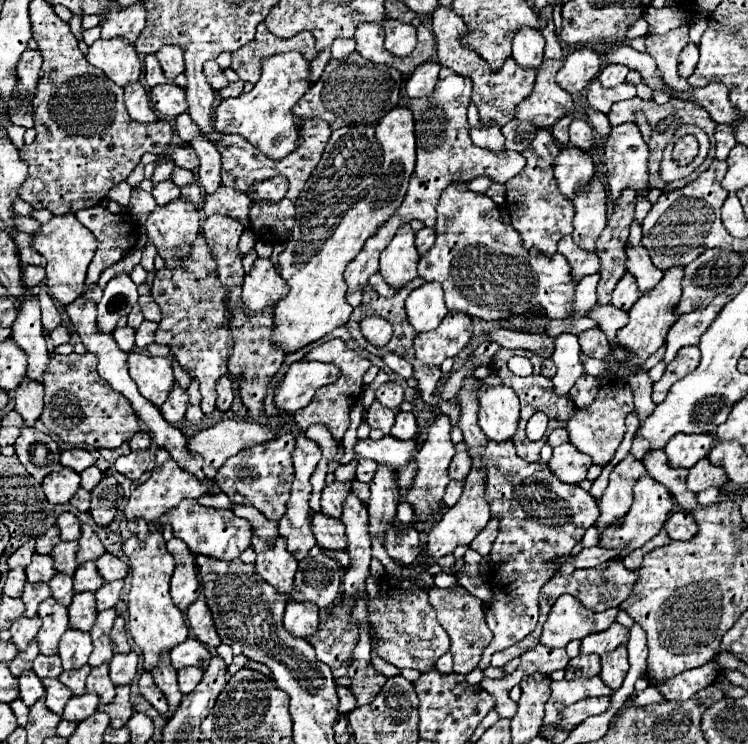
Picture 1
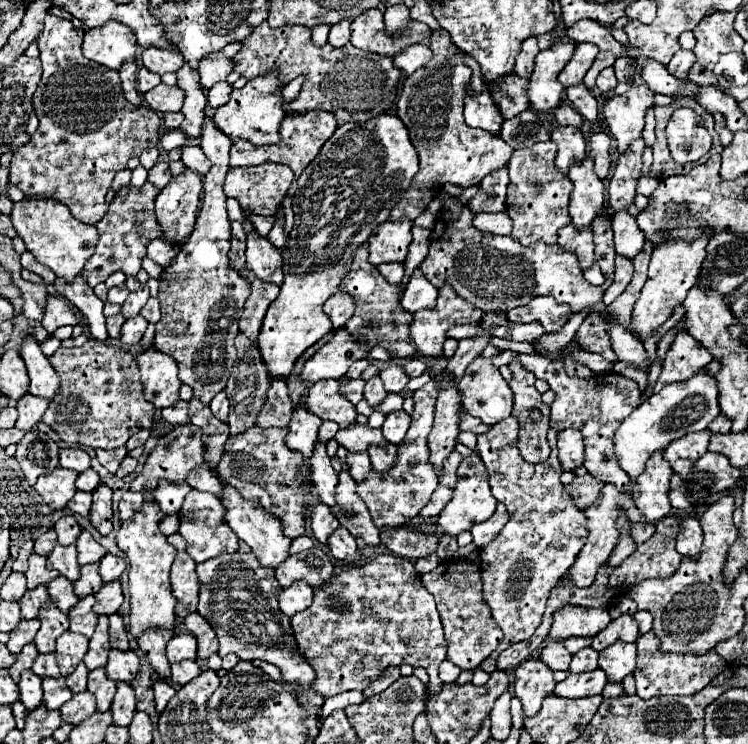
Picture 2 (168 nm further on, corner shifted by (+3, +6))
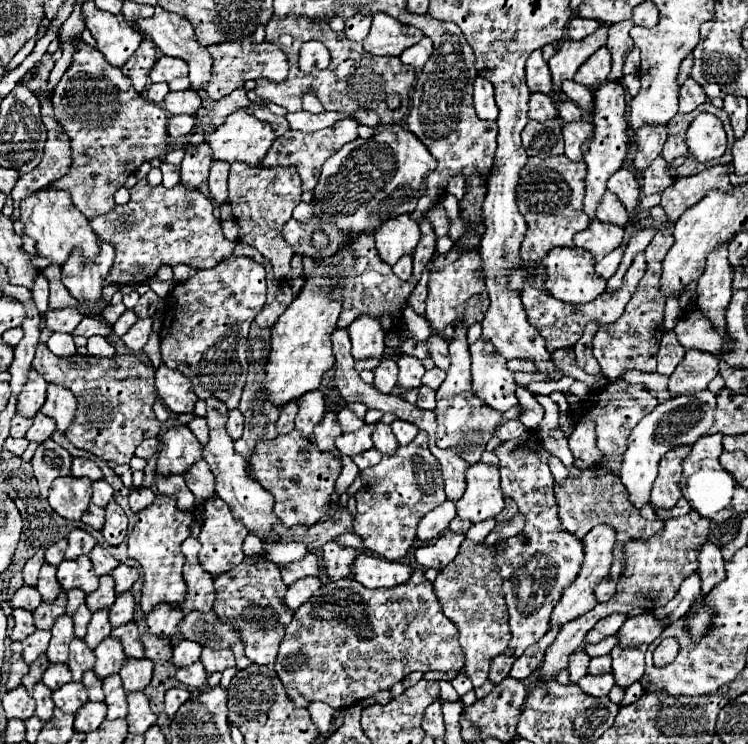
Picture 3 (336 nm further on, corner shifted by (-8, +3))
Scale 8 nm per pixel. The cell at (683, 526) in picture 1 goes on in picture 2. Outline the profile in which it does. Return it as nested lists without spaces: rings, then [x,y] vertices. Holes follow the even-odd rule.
[[[683,518],[681,520],[681,528],[677,532],[677,552],[683,556],[697,556],[701,550],[701,542],[703,542],[703,532],[699,526],[697,518]]]

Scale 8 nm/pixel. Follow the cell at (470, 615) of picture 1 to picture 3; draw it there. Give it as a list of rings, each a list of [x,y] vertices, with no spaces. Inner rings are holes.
[[[470,539],[464,541],[456,559],[438,573],[434,585],[436,599],[442,605],[444,615],[454,621],[460,631],[460,645],[466,655],[464,673],[470,677],[474,687],[480,687],[488,679],[488,665],[492,657],[504,653],[510,641],[510,627],[508,627],[508,609],[502,591],[502,577],[500,567],[496,563],[496,555],[500,545],[494,543],[492,547],[474,543]]]

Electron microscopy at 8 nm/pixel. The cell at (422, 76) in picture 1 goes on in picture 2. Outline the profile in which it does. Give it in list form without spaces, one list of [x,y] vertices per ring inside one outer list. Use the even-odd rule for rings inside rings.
[[[413,44],[409,46],[405,52],[401,52],[399,56],[395,56],[395,66],[401,68],[405,74],[413,74],[415,70],[423,68],[429,60],[431,60],[431,50],[421,46],[421,44]]]

